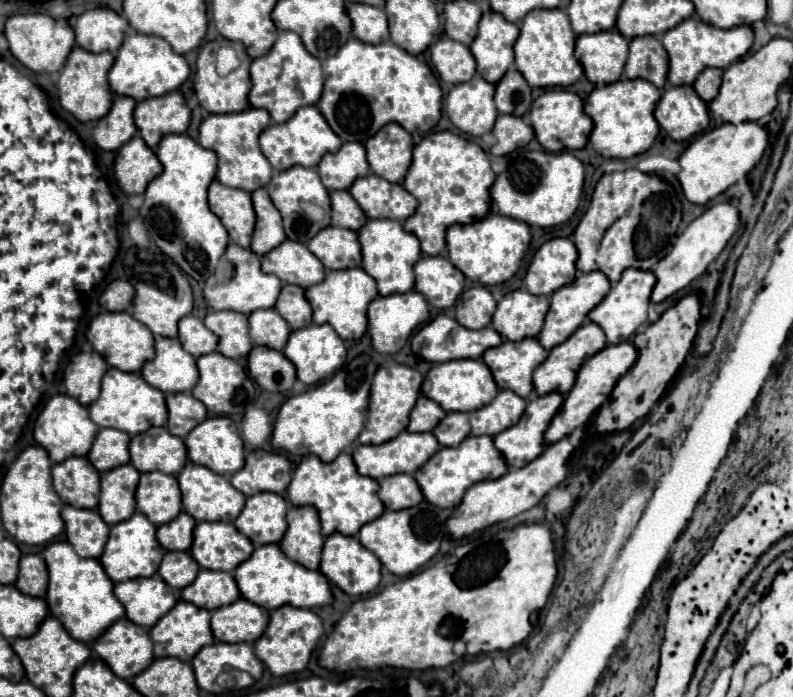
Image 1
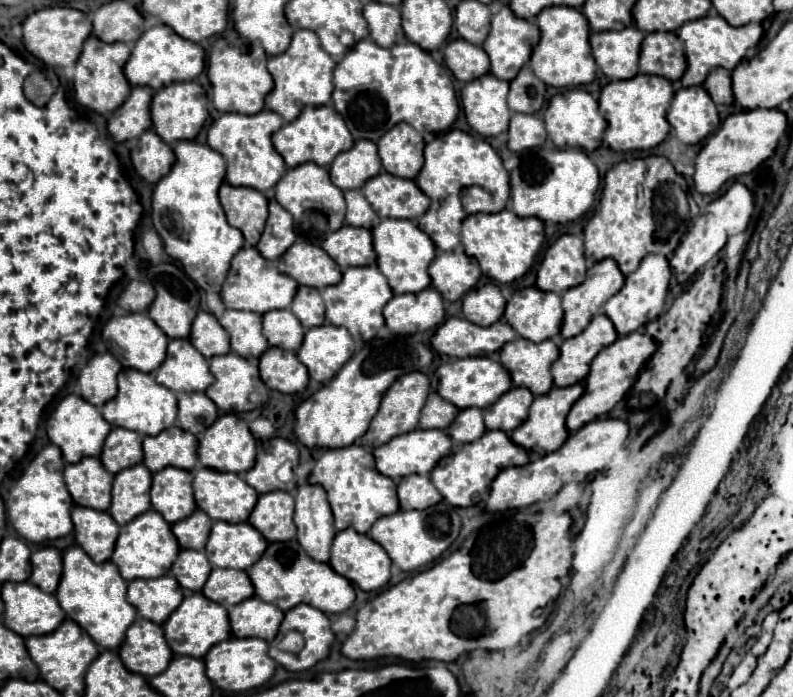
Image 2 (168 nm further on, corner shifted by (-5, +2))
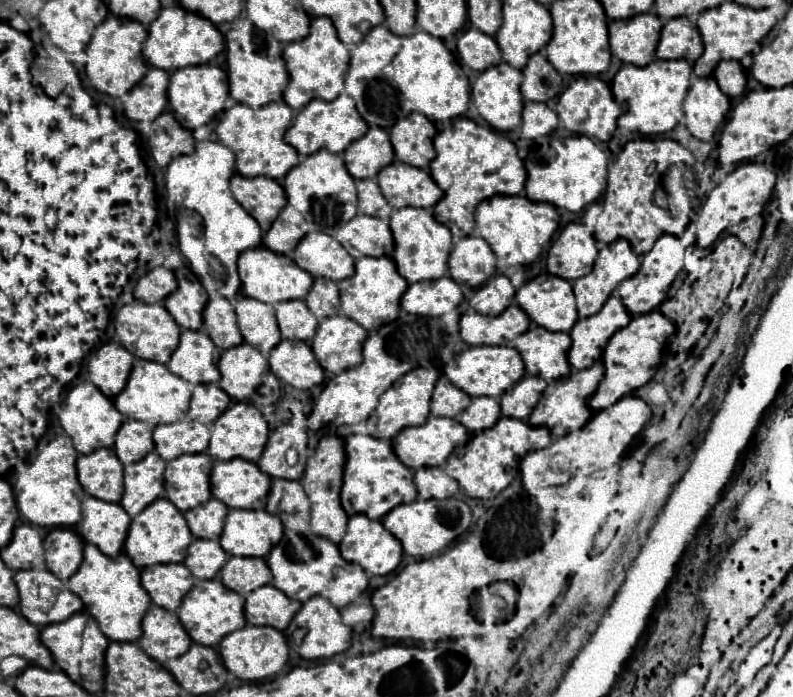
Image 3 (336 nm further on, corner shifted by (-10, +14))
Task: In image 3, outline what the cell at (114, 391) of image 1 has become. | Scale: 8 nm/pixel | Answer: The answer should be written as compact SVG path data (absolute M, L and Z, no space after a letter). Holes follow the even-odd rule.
M135 358L133 366L131 366L131 372L129 372L129 378L127 378L127 384L115 396L113 404L123 416L147 422L151 426L161 424L161 422L175 422L187 410L189 386L177 374L171 374L171 370L167 370L165 364L153 362L153 360Z

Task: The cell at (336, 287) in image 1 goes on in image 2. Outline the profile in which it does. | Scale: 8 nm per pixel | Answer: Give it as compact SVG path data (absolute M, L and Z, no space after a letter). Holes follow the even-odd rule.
M376 266L348 268L344 270L342 282L336 286L328 286L322 290L322 298L326 304L326 320L334 326L344 326L354 340L372 340L378 328L384 324L382 308L394 296L390 290L386 276Z

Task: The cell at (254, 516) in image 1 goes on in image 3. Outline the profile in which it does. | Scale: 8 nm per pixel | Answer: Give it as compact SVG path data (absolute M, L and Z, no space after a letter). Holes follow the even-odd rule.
M275 478L265 500L265 510L275 514L289 530L309 526L309 500L297 480Z

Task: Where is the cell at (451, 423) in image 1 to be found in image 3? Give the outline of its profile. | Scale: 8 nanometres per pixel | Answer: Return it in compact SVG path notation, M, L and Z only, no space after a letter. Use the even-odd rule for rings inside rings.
M477 396L471 400L467 410L459 414L459 422L469 432L481 432L485 428L491 428L499 418L499 406L491 396Z

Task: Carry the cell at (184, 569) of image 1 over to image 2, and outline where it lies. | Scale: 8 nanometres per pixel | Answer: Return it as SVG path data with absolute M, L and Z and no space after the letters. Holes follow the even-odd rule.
M182 550L172 564L172 576L180 582L182 588L200 592L212 572L210 560L200 550Z

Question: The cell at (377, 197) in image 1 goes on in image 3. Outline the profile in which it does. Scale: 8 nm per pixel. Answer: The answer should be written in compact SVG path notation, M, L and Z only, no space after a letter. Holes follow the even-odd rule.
M393 160L383 166L383 170L379 170L379 174L375 176L375 184L393 208L431 208L441 196L439 186L423 168L413 168L399 160Z

